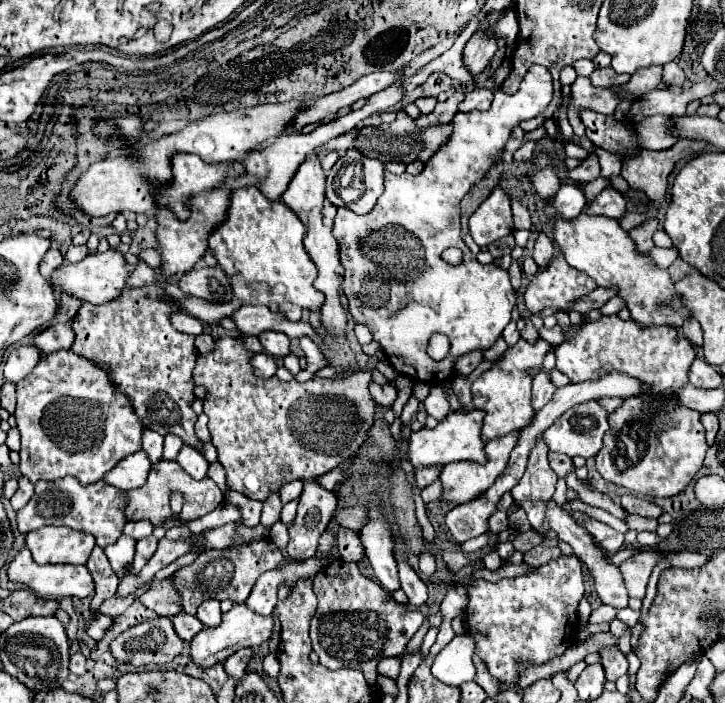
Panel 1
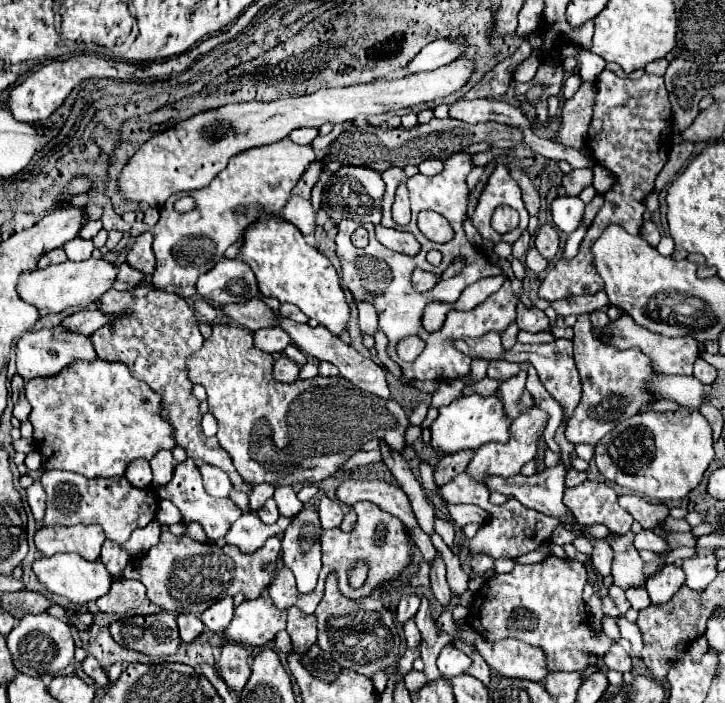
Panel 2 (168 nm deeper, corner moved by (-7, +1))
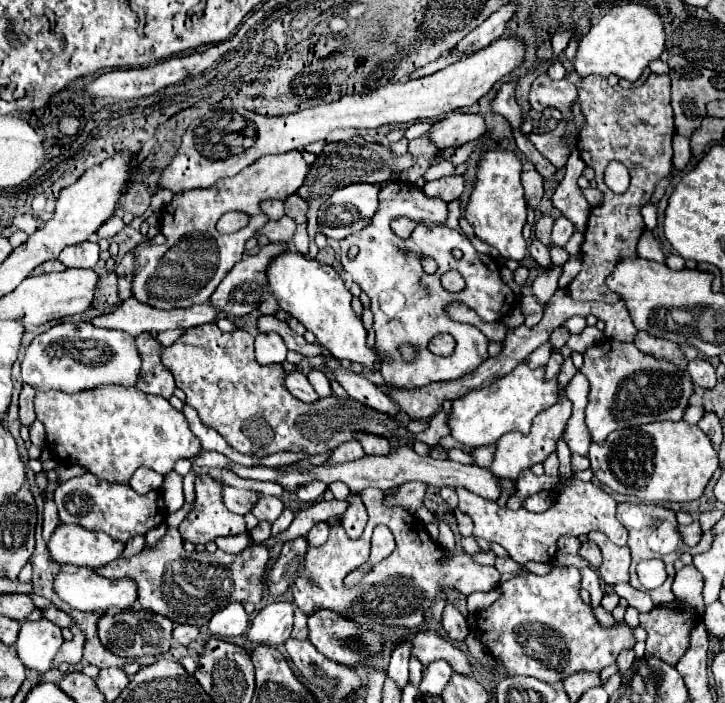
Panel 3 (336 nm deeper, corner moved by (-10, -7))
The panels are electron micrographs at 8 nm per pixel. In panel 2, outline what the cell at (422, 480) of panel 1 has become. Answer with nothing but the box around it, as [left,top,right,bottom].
[435,451,473,485]

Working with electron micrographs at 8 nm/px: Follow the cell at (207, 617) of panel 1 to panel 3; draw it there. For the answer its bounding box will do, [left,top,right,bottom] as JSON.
[208,603,250,639]

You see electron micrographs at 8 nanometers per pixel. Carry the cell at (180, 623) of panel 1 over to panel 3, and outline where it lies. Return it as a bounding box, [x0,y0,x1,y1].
[172,625,198,645]

